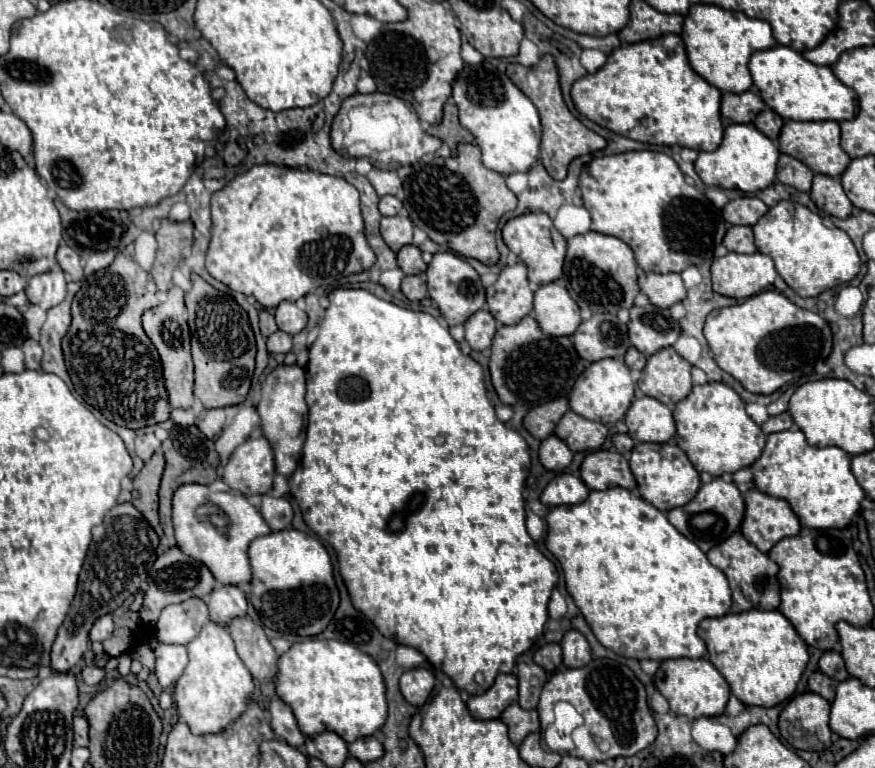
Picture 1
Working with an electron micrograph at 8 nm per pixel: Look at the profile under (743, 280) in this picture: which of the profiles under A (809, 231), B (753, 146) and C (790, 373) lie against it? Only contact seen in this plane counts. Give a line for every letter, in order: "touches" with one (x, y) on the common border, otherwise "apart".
A: touches (771, 260)
B: apart
C: touches (756, 294)

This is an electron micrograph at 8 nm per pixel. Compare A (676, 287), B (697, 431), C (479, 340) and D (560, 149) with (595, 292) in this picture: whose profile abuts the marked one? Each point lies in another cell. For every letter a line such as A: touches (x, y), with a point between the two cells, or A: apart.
A: touches (637, 281)
B: apart
C: apart
D: apart

